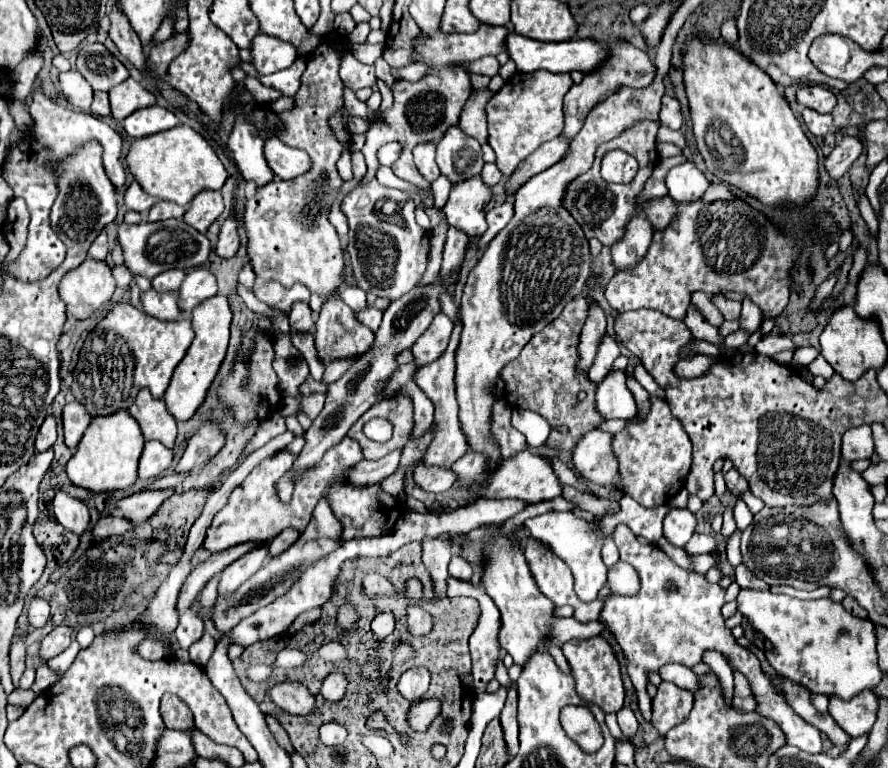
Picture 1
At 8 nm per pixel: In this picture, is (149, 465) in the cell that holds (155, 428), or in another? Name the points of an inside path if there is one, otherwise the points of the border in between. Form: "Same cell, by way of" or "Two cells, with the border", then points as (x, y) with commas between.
Two cells, with the border (145, 441), (155, 440), (159, 443), (164, 444), (166, 448), (172, 449)

